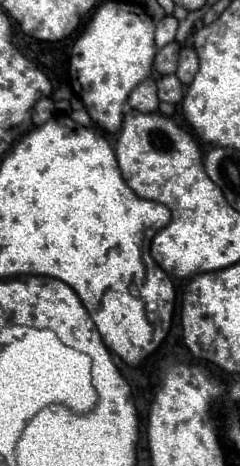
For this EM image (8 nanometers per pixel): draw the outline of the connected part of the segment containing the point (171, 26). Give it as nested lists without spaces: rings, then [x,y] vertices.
[[[166,16],[156,24],[156,48],[164,48],[176,38],[178,20],[174,16]]]

